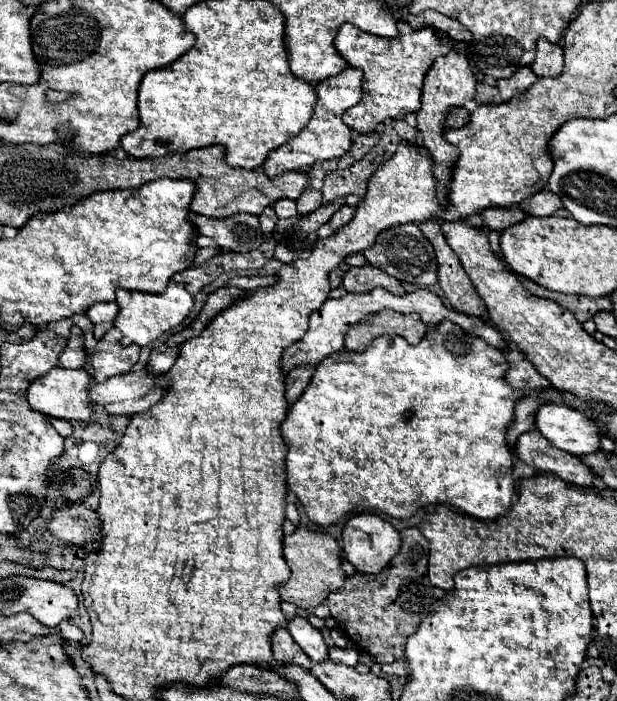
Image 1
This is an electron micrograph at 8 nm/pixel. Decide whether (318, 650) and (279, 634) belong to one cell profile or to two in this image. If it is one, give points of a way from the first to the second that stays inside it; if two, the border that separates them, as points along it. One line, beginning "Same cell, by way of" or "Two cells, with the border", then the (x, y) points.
Two cells, with the border (285, 626), (296, 641), (296, 644), (304, 650), (313, 663)

